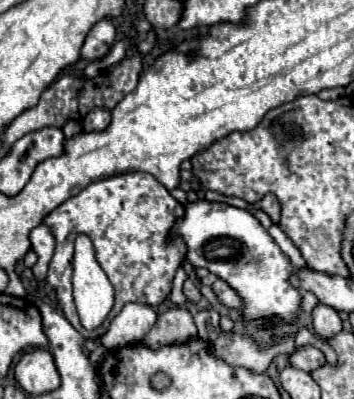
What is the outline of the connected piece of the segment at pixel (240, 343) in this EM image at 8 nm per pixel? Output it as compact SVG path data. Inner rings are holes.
M221 334L213 342L213 354L227 362L233 368L247 368L255 374L261 374L267 370L273 356L295 351L295 336L285 335L276 346L269 346L265 350L259 348L259 344L249 336L239 334Z

